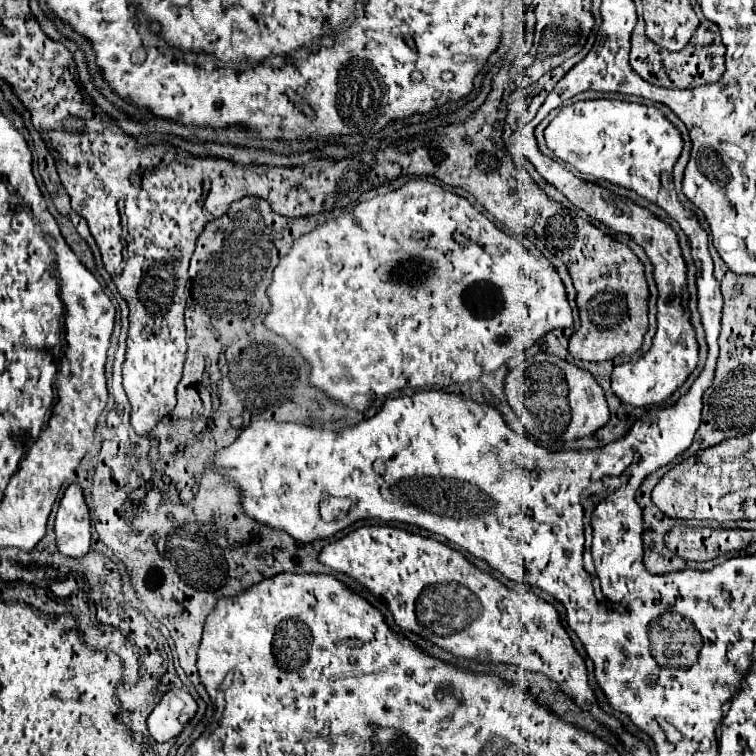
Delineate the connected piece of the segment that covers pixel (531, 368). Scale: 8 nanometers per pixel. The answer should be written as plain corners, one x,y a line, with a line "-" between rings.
535,354
515,366
505,378
505,396
527,432
545,448
559,450
565,442
591,436
609,420
603,388
587,372
551,354

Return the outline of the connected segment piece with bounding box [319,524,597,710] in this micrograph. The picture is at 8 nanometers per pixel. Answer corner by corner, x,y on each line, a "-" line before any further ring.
373,524
351,530
343,538
327,544
319,554
319,562
327,564
331,570
343,570
351,578
367,586
375,596
385,598
399,628
411,630
455,656
473,660
481,656
483,662
487,660
505,664
511,662
525,670
541,672
551,680
555,680
561,686
561,690
575,700
575,704
581,710
585,708
591,710
591,706
597,704
595,692
589,686
585,662
577,654
569,634
561,626
557,610
549,602
531,592
519,594
515,590
509,590
491,574
475,568
461,552
449,548
447,544
437,542
433,538
423,538
419,534
411,534
395,526

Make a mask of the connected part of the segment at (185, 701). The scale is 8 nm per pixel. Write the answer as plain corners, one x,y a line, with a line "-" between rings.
173,688
163,694
161,702
147,718
147,730
157,742
177,738
185,724
195,716
197,702
185,688

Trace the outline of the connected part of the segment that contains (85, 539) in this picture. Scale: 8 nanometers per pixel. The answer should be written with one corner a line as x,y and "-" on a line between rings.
71,484
57,510
55,518
55,534
57,534
57,548
61,554
79,558
89,552
91,546
91,532
89,532
89,508
85,504
81,486

